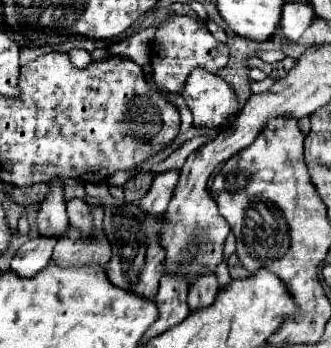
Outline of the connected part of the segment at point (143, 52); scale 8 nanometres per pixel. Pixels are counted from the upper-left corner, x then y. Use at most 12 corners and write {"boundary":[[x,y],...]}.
{"boundary":[[154,28],[132,34],[108,50],[138,66],[148,64]]}

